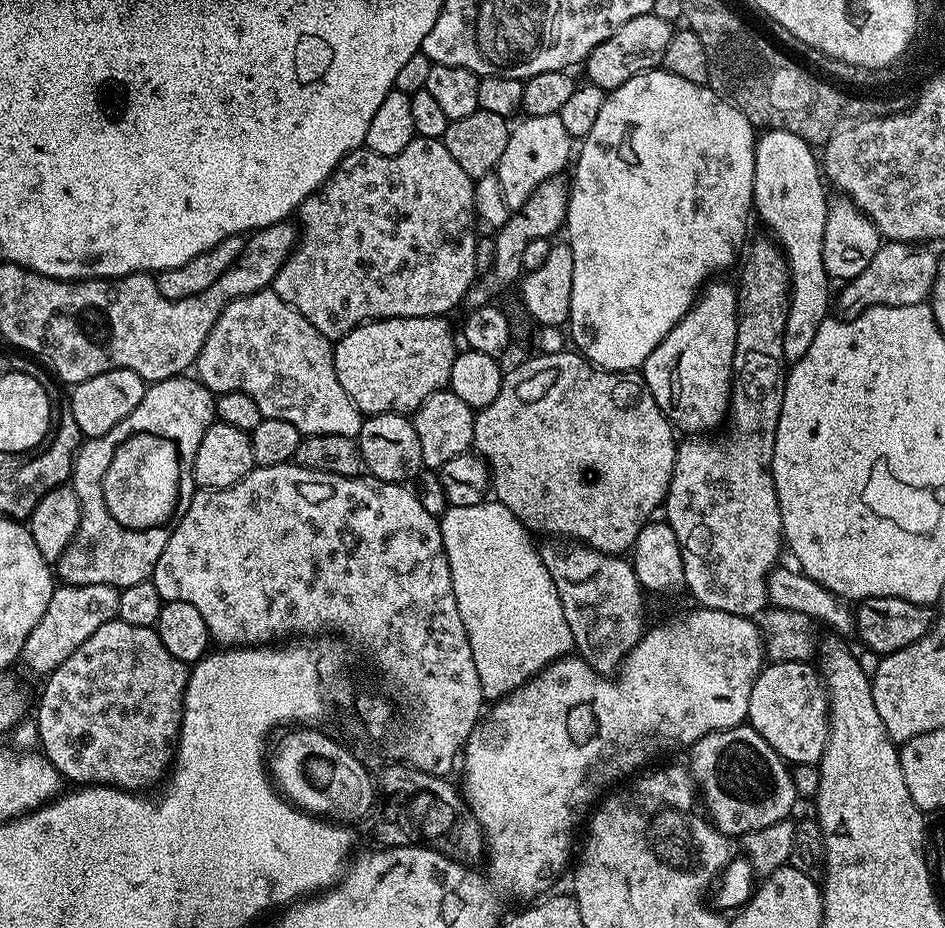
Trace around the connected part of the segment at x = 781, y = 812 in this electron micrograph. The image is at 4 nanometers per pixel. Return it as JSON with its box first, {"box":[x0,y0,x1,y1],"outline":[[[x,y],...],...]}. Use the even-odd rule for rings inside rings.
{"box":[686,723,798,838],"outline":[[[747,723],[739,724],[737,728],[723,728],[706,734],[691,745],[690,752],[692,757],[686,763],[686,768],[691,783],[698,789],[699,799],[700,796],[704,799],[703,811],[717,832],[729,838],[743,838],[747,832],[762,830],[789,819],[792,807],[798,803],[789,767],[769,746],[766,738],[762,738],[762,734],[758,734]]]}

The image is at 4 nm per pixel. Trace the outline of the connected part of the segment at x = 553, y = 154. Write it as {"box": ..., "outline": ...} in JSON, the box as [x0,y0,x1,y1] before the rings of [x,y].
{"box":[494,115,574,210],"outline":[[[560,115],[524,116],[521,121],[509,131],[506,150],[502,150],[502,158],[494,169],[494,175],[502,182],[506,206],[511,210],[523,208],[533,190],[549,177],[559,175],[574,156],[574,137],[562,126]]]}

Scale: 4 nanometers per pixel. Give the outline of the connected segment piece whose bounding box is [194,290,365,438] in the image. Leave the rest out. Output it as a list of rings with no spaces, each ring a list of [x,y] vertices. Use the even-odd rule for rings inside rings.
[[[271,290],[231,300],[222,310],[218,322],[214,322],[202,346],[200,357],[194,365],[195,375],[214,394],[250,394],[250,398],[258,402],[258,410],[263,419],[290,422],[304,436],[338,434],[359,437],[365,417],[338,382],[332,357],[333,341],[328,341],[304,316],[307,315],[301,309],[290,306],[278,293]]]

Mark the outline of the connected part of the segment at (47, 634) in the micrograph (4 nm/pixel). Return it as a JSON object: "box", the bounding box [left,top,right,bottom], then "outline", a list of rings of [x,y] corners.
{"box":[22,584,120,674],"outline":[[[64,584],[52,589],[50,606],[46,606],[46,614],[30,630],[30,638],[26,638],[22,653],[23,663],[28,663],[36,672],[47,674],[59,664],[66,662],[98,626],[106,626],[106,622],[118,617],[118,600],[120,589],[112,584]]]}

